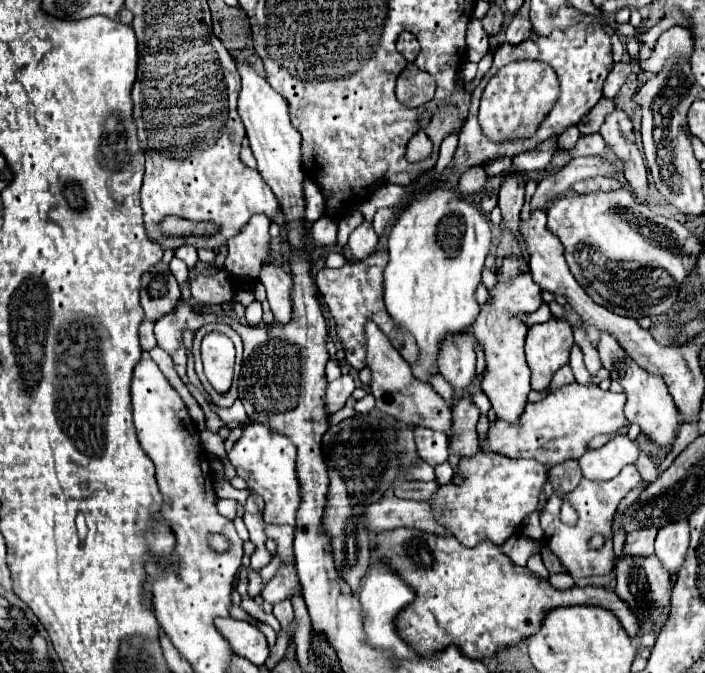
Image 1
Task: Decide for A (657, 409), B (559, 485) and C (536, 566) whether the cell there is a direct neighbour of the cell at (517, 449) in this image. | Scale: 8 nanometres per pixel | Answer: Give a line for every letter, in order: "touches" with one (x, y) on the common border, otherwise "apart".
A: touches (623, 408)
B: touches (563, 462)
C: apart

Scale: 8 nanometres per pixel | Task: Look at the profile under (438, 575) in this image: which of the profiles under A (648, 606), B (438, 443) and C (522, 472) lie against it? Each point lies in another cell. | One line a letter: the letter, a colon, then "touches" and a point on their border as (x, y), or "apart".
A: touches (628, 608)
B: apart
C: touches (477, 544)

